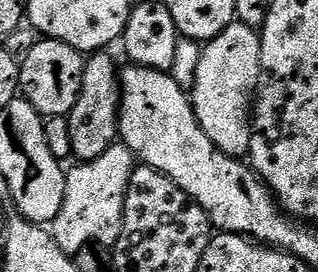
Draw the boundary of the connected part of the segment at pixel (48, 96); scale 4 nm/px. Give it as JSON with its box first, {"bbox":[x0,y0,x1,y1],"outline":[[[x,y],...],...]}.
{"bbox":[19,37,84,119],"outline":[[[40,37],[36,46],[27,50],[27,55],[22,55],[19,63],[19,88],[22,97],[44,119],[66,118],[70,114],[73,104],[77,104],[77,96],[81,92],[83,83],[84,55],[74,50],[56,38]]]}

